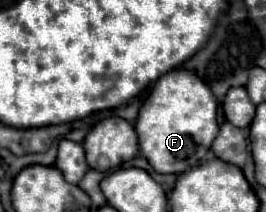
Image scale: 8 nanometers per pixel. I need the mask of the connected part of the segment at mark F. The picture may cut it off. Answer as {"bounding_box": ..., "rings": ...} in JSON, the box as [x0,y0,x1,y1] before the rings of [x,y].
{"bounding_box":[135,68,219,174],"rings":[[[181,68],[163,74],[143,102],[135,122],[141,154],[159,174],[181,174],[197,166],[219,132],[215,116],[217,100],[195,72]]]}

